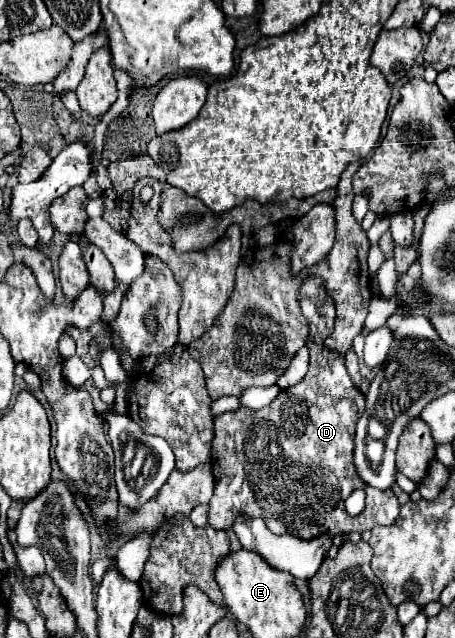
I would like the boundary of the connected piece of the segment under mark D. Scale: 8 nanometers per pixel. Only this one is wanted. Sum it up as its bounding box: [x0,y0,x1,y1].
[208,276,401,540]

